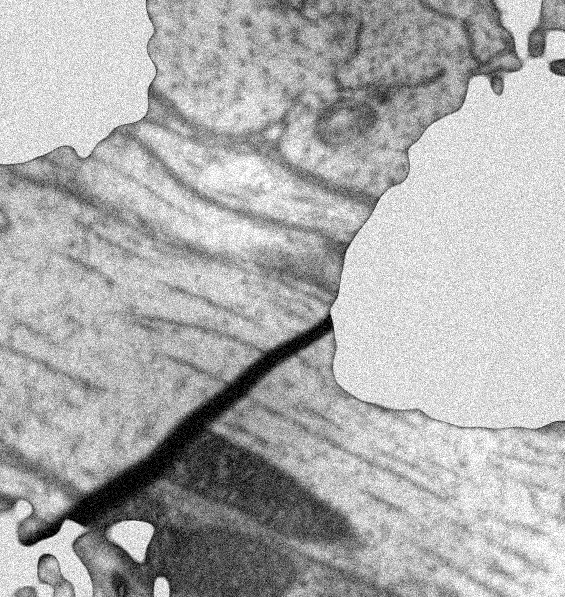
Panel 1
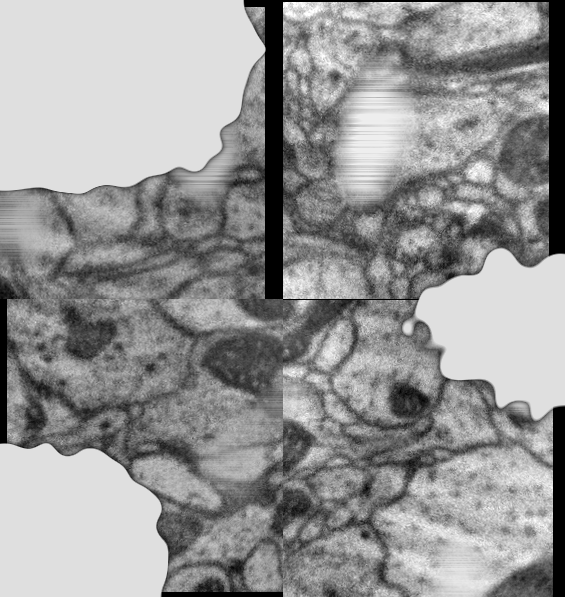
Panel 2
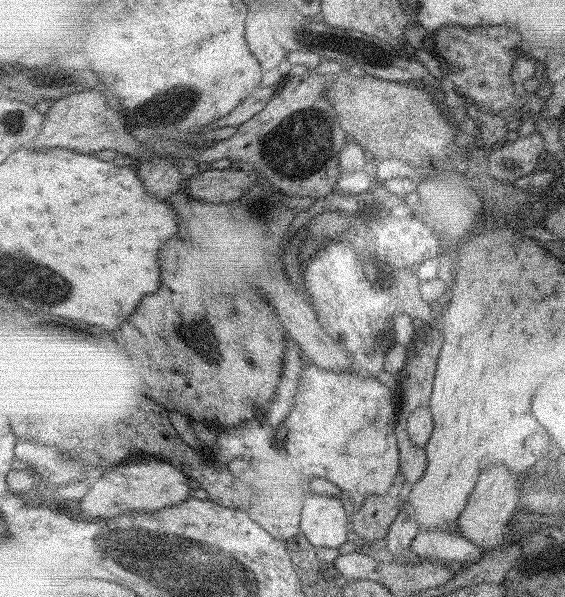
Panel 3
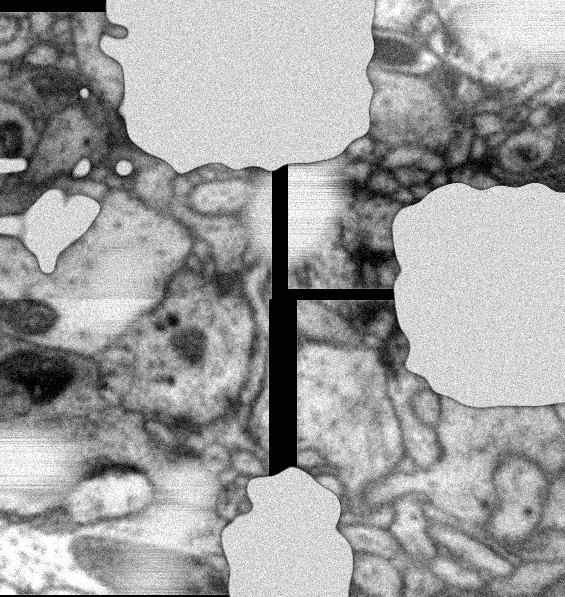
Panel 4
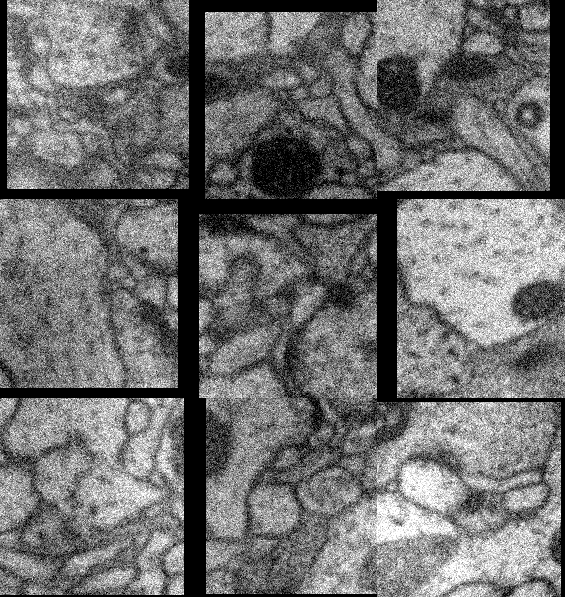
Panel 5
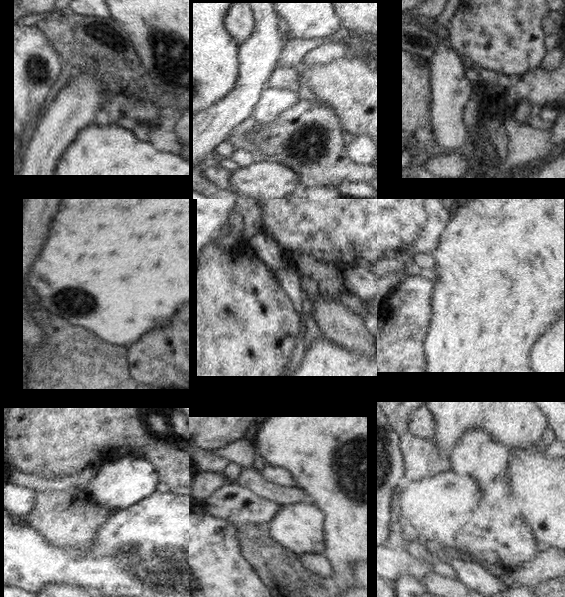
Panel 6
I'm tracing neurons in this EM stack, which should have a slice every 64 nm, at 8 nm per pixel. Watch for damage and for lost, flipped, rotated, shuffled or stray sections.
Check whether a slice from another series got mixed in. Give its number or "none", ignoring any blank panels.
1

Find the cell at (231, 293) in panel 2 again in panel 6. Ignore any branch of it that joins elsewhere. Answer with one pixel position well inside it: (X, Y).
(322, 439)

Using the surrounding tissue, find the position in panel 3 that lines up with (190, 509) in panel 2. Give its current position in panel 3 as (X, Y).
(114, 522)

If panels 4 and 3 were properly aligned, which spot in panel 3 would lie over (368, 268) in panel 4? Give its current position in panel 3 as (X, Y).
(383, 301)

